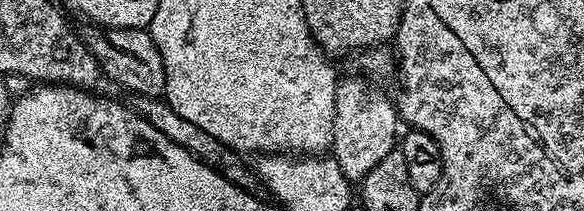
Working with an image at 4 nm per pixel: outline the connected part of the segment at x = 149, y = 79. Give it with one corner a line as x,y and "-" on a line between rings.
107,28
89,29
89,34
83,35
83,41
90,53
96,58
102,72
111,82
116,82
121,91
129,95
160,98
166,88
166,68
162,64
162,52
154,44
152,35
147,29
110,30

